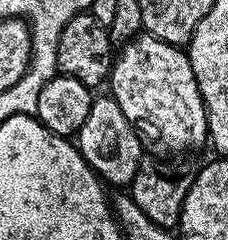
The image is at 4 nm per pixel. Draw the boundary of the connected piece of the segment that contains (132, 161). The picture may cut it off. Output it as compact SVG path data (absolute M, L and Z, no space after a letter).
M113 96L105 97L95 97L91 101L88 120L84 120L77 132L76 145L103 183L110 185L111 182L111 187L126 188L136 176L136 168L144 156L144 142L124 112L120 112L118 101Z

